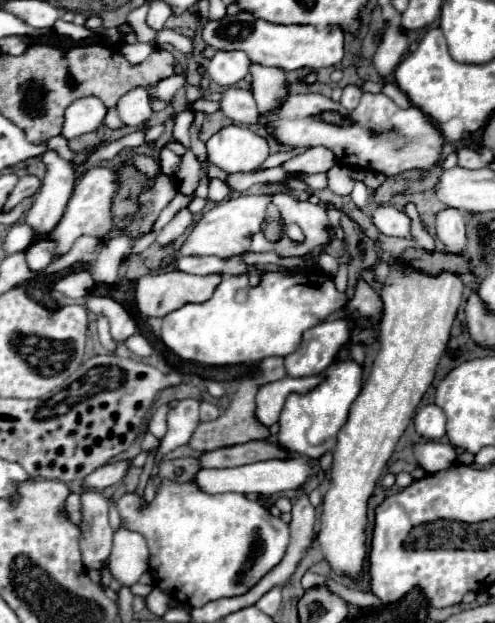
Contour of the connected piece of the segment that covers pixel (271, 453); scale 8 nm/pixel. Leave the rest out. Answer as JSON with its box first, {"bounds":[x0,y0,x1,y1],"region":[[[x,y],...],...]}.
{"bounds":[199,440,287,468],"region":[[[251,440],[247,444],[235,444],[231,448],[217,448],[215,452],[203,452],[199,456],[199,464],[201,468],[233,468],[269,458],[287,458],[287,452],[283,452],[277,444]]]}

